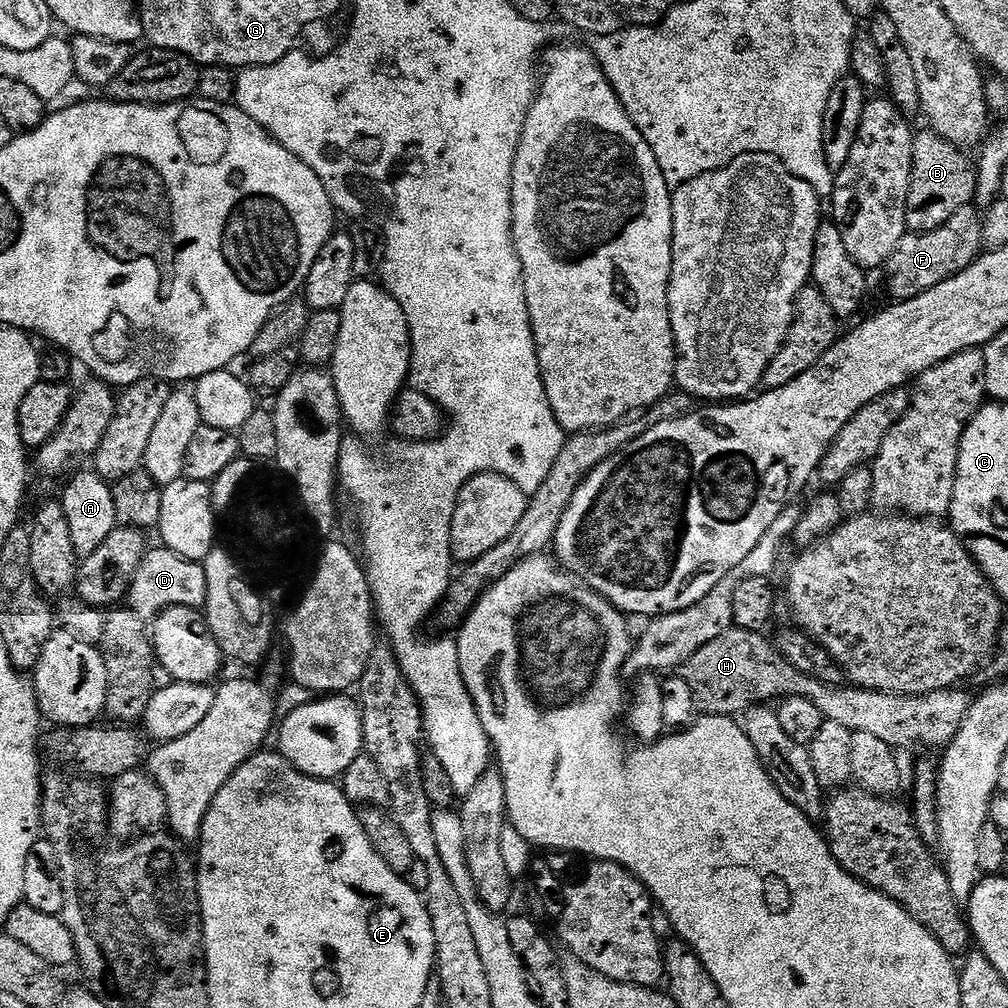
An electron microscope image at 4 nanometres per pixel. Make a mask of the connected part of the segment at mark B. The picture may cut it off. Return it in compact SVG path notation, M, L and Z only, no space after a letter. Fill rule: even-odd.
M931 130L917 131L912 142L912 181L908 191L908 209L906 210L906 222L908 232L929 232L938 230L938 226L945 224L951 216L958 214L962 206L973 203L976 200L976 174L977 165L968 157L969 153L952 144L946 138Z

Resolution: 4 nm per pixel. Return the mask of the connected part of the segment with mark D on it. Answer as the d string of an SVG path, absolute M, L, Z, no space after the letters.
M157 546L156 549L145 551L144 561L138 566L136 576L132 579L131 586L128 587L126 597L127 607L145 618L155 618L167 608L195 608L203 609L208 603L208 579L203 567L197 561L187 560L178 554L174 554L170 549Z

